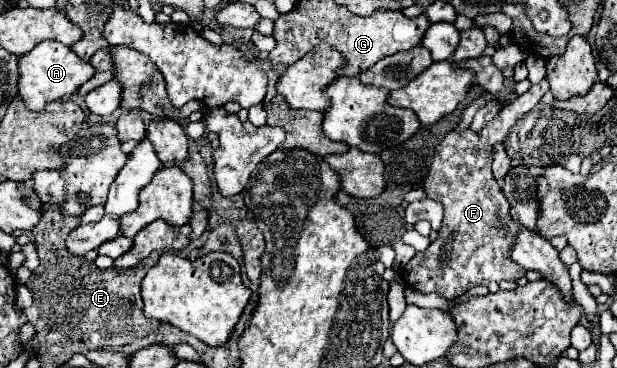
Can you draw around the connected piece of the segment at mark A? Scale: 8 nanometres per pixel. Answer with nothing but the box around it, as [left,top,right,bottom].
[19,41,93,111]

